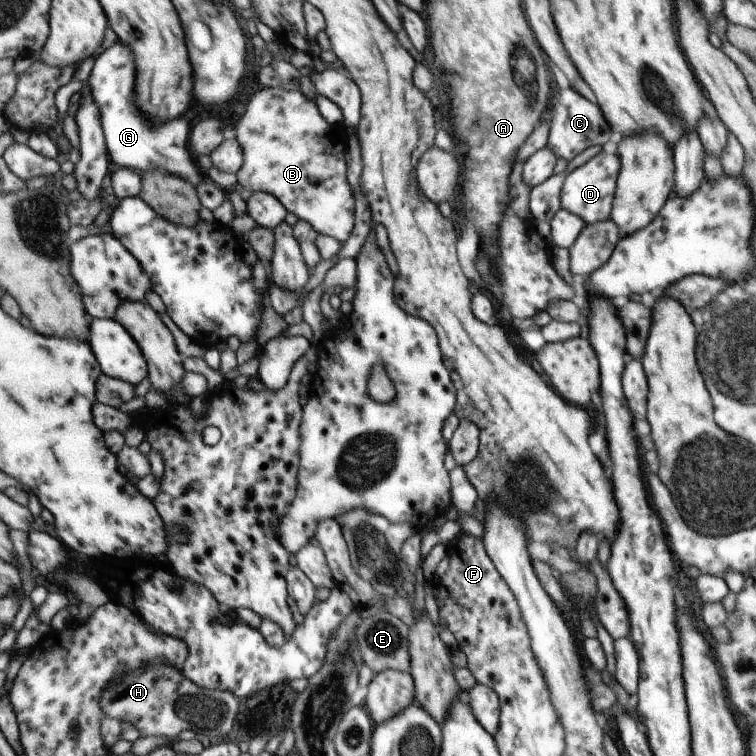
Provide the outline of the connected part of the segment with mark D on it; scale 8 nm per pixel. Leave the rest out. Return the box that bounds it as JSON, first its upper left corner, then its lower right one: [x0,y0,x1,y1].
[560,151,620,225]

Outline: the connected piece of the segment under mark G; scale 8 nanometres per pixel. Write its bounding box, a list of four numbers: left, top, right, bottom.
[87,44,206,187]

